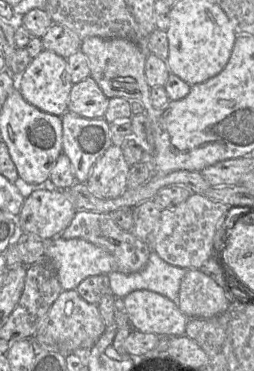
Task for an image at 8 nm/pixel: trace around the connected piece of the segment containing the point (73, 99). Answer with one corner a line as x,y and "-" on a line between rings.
88,77
72,86
67,111
89,119
104,118
108,102
98,84

